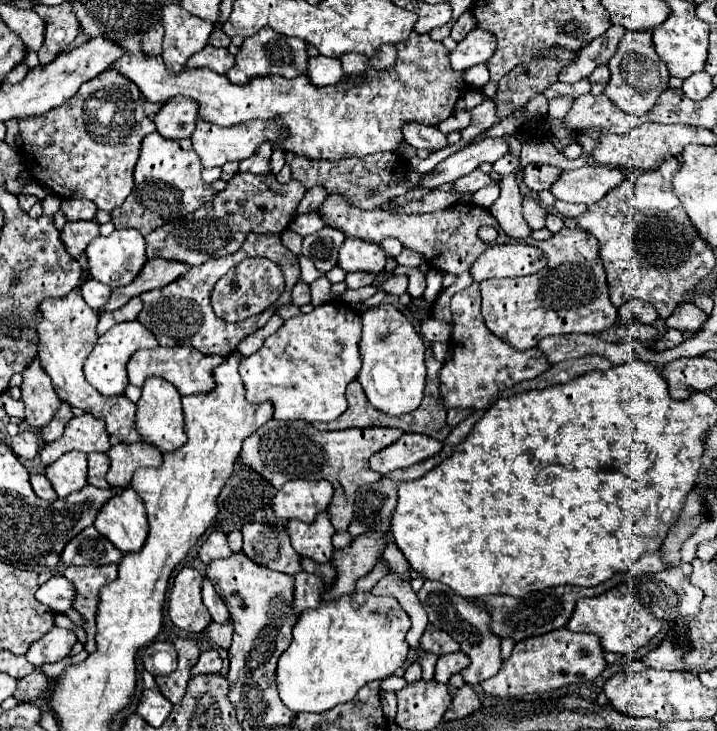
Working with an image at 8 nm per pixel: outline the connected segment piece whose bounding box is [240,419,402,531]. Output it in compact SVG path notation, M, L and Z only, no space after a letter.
M270 419L242 447L240 459L256 473L266 477L276 489L292 479L326 479L334 485L334 499L328 507L336 531L346 531L354 515L356 491L362 485L378 481L382 475L368 467L368 459L380 449L400 439L402 431L388 427L344 429L344 431L318 431L306 421L276 421Z

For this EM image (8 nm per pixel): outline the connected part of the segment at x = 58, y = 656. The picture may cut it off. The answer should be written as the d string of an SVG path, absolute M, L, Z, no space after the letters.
M54 627L42 639L38 639L26 653L26 659L36 667L42 669L46 663L58 663L70 655L72 645L76 643L76 635L68 629Z

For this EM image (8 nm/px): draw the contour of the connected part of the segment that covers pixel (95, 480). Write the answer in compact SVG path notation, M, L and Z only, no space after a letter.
M88 453L88 485L108 489L106 471L108 471L108 457L104 453Z

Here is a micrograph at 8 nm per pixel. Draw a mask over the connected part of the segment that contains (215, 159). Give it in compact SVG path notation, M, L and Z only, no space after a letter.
M200 119L196 125L196 131L192 133L192 143L204 167L222 167L226 161L248 159L262 143L280 145L286 139L286 135L288 135L286 125L280 119L274 119L274 121L254 121L252 119L250 123L240 123L234 127L220 127L220 125Z

